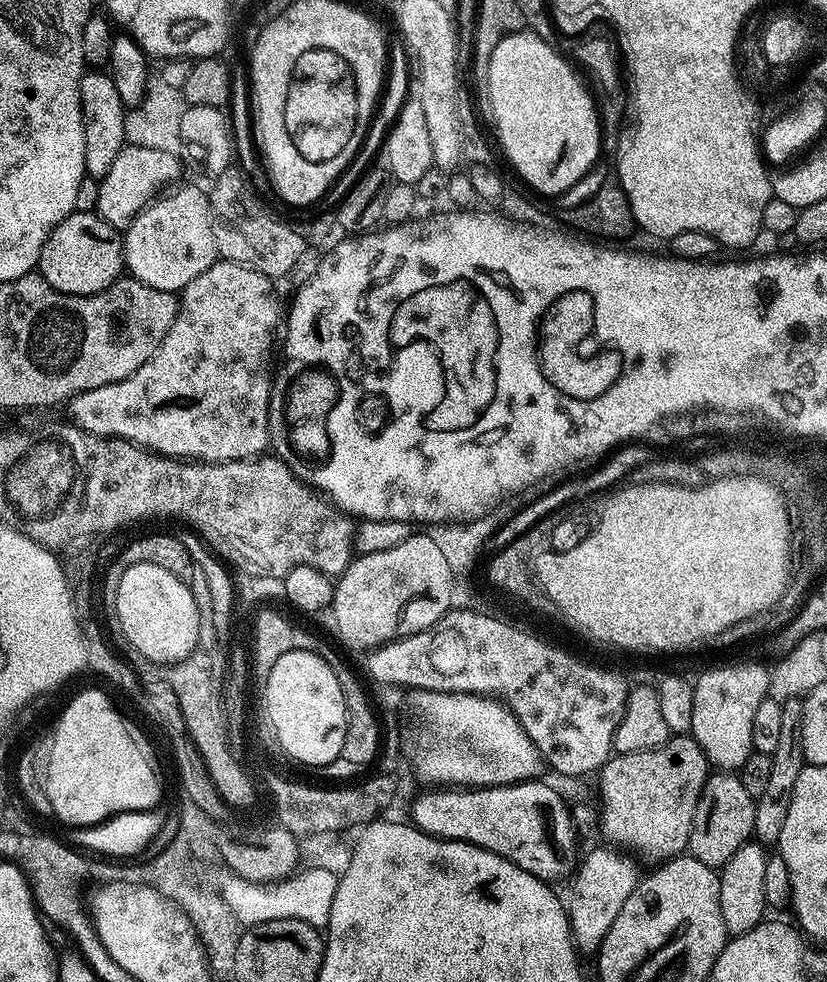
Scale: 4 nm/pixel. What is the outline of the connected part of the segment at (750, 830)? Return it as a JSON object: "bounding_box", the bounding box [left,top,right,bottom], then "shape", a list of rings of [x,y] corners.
{"bounding_box":[687,771,756,870],"shape":[[[713,771],[704,784],[698,806],[694,810],[687,851],[706,866],[717,870],[723,868],[725,862],[734,858],[734,854],[743,844],[753,839],[756,831],[755,813],[756,800],[746,794],[746,786],[742,786],[739,775]]]}

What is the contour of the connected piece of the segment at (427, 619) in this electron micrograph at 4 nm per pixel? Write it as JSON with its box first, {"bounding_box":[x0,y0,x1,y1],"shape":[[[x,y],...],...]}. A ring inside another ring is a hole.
{"bounding_box":[330,534,454,650],"shape":[[[411,534],[407,540],[388,550],[357,555],[335,581],[330,613],[336,619],[336,628],[346,643],[371,650],[391,640],[401,640],[404,636],[433,628],[453,607],[452,584],[454,577],[439,549],[439,543],[428,534]]]}

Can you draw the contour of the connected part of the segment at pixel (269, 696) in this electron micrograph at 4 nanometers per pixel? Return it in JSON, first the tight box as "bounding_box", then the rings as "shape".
{"bounding_box":[262,650,348,769],"shape":[[[290,650],[290,654],[282,654],[282,658],[274,662],[267,682],[262,685],[262,705],[272,716],[277,740],[289,761],[297,760],[300,764],[313,764],[314,767],[323,769],[340,757],[348,729],[348,707],[334,670],[317,651]]]}

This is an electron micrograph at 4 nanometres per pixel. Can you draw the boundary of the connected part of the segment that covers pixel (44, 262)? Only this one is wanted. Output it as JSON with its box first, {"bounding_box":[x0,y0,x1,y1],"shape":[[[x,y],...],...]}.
{"bounding_box":[38,210,125,296],"shape":[[[77,210],[62,218],[46,238],[38,272],[62,294],[89,296],[106,290],[106,286],[119,280],[125,268],[124,241],[118,229],[110,226],[110,222],[103,220],[95,211]]]}

